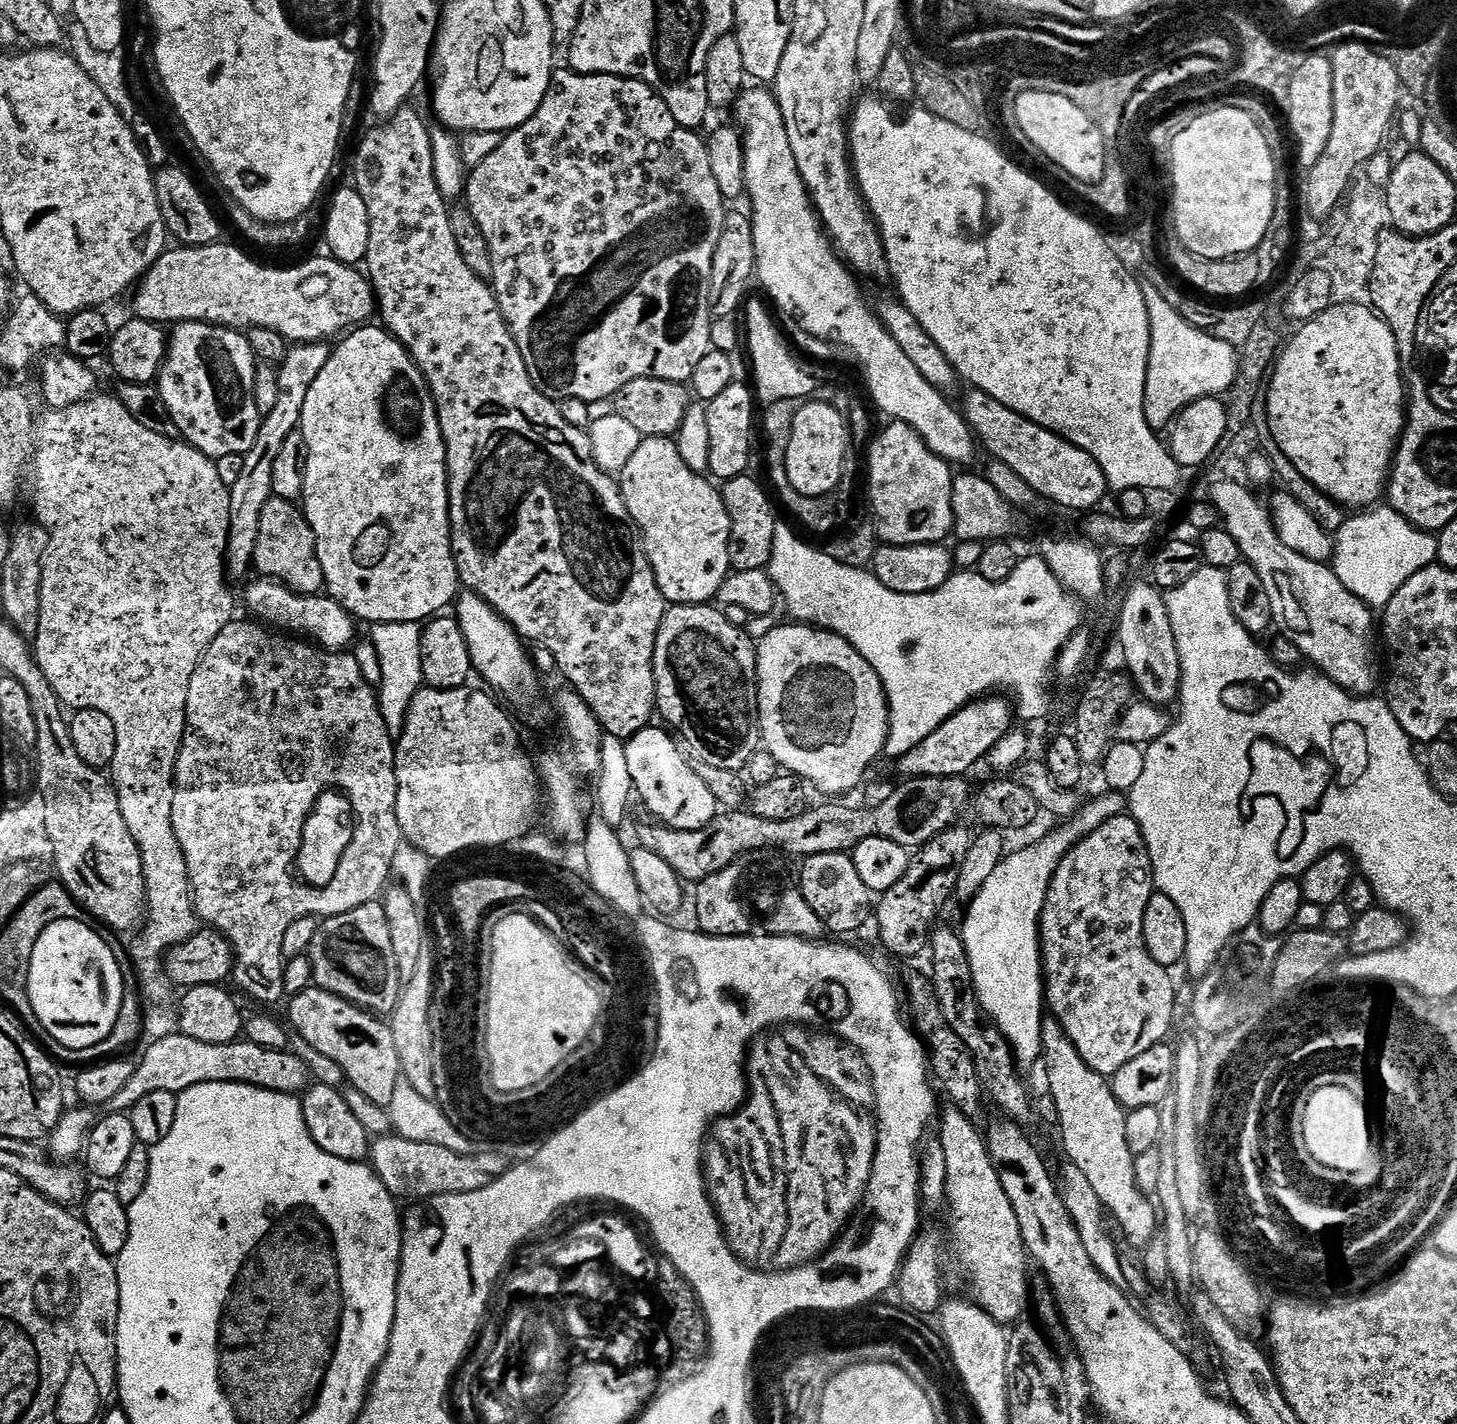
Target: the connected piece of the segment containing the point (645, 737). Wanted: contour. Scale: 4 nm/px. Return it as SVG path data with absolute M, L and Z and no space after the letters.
M656 727L643 728L637 736L625 743L627 765L630 766L635 795L644 799L645 806L657 816L653 817L663 827L702 830L718 815L714 794L710 794L706 782L702 782L702 778L694 774L689 757L682 751L681 745L676 745L671 740L673 737L663 727Z

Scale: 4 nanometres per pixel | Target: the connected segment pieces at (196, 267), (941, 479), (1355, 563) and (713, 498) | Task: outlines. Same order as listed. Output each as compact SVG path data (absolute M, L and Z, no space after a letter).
M224 243L203 244L200 248L176 246L173 252L172 249L163 252L135 289L135 315L161 326L197 320L203 324L218 324L221 328L237 330L265 328L274 330L289 342L311 344L327 341L327 336L339 337L345 330L367 325L371 321L368 319L377 311L376 294L367 275L341 260L332 259L331 255L316 256L313 260L304 260L289 268L271 268L268 264L251 260L242 249Z
M889 423L889 428L871 441L868 452L868 496L876 511L874 527L884 544L938 544L953 535L953 469L932 452L908 424Z
M1391 506L1373 507L1352 514L1335 533L1334 571L1336 577L1350 590L1350 594L1373 610L1388 607L1390 598L1418 570L1429 567L1436 560L1437 537L1416 528Z
M666 436L643 437L630 462L626 462L618 474L618 483L626 510L630 510L636 520L644 551L648 553L658 590L662 590L665 601L669 605L707 604L715 601L731 569L731 518L724 505L721 489L707 475L690 470L690 466L682 462L682 454L678 454L675 439Z

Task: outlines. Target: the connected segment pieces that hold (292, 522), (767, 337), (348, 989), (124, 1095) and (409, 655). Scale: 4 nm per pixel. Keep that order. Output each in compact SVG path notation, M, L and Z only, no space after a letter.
M273 496L262 506L258 546L254 550L254 568L261 577L279 580L301 596L315 596L325 591L322 562L318 562L314 530L310 530L303 511L293 501Z
M751 297L744 306L744 315L746 314L746 326L744 325L744 334L746 337L746 348L750 352L752 370L754 372L754 394L757 401L764 406L787 400L787 398L809 399L818 385L818 380L813 373L807 372L801 368L795 358L790 354L787 346L780 338L780 334L768 314L762 301Z
M357 903L349 906L346 914L329 915L328 921L321 923L314 934L314 942L307 950L307 956L312 963L312 978L317 988L324 988L334 995L357 1004L359 1008L367 1009L368 984L372 988L396 988L401 987L402 981L398 970L398 958L394 958L394 946L390 943L390 922L386 918L386 910L383 903L371 904Z
M177 1030L172 1036L143 1049L142 1055L144 1057L139 1057L134 1070L134 1078L130 1078L130 1082L126 1082L126 1086L122 1086L122 1090L113 1098L110 1105L112 1112L127 1113L140 1099L146 1098L146 1094L154 1094L154 1090L179 1094L190 1090L190 1086L202 1086L210 1082L249 1084L255 1088L289 1094L303 1093L310 1084L308 1067L295 1052L264 1049L247 1038L229 1044L211 1044L198 1042L198 1038L190 1038Z
M390 622L371 625L370 639L374 650L378 650L378 662L382 662L382 682L378 685L380 713L386 722L388 732L399 738L404 729L410 702L424 684L422 674L422 646L420 645L420 624L410 622Z

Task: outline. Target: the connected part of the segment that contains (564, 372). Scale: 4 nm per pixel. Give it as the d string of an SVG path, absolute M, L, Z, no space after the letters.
M557 67L552 74L552 81L546 90L546 98L542 98L542 106L526 121L522 126L512 129L503 137L501 145L492 154L487 155L484 161L478 162L478 166L471 169L466 176L466 207L470 214L474 216L474 221L482 230L482 237L490 250L490 257L493 263L493 276L490 284L496 294L496 301L500 304L500 309L504 315L504 321L512 332L512 336L518 342L518 350L522 350L522 358L526 362L526 370L530 378L543 396L561 402L566 399L581 399L582 402L590 405L596 400L612 400L613 397L628 382L638 378L656 378L669 380L670 382L684 384L691 381L694 370L698 370L698 362L706 358L706 354L713 351L712 346L712 322L713 314L710 306L710 274L712 273L712 259L714 250L718 250L718 238L722 238L722 226L726 215L726 201L722 191L718 188L718 181L714 178L714 173L710 168L710 154L705 137L697 134L693 129L684 128L670 114L666 102L649 84L644 84L640 80L629 80L626 76L587 76L581 72L573 72L571 67Z

